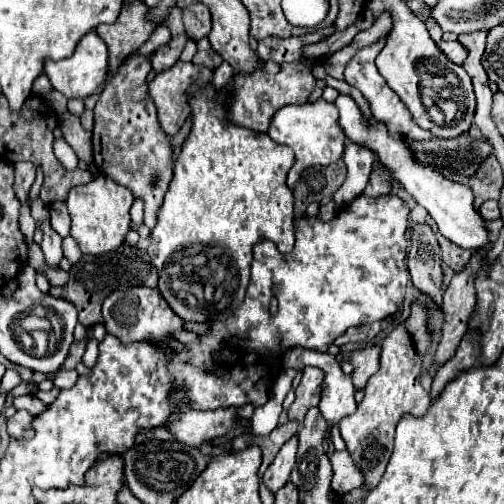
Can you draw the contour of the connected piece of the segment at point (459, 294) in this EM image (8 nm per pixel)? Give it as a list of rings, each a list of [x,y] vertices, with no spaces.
[[[483,250],[477,252],[471,262],[463,268],[463,272],[457,272],[447,286],[443,294],[443,330],[441,338],[437,342],[437,350],[433,354],[433,364],[443,366],[449,358],[453,358],[465,330],[467,320],[475,304],[475,286],[473,286],[473,272],[481,266]]]

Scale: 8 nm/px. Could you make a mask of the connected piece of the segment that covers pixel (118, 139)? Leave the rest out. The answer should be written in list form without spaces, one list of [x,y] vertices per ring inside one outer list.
[[[131,56],[121,66],[119,72],[107,82],[101,98],[95,104],[95,128],[93,128],[93,160],[95,166],[113,180],[127,186],[135,196],[145,202],[143,224],[147,228],[155,226],[155,214],[161,208],[163,196],[173,178],[171,162],[171,142],[157,124],[157,112],[153,100],[147,94],[147,74],[151,72],[151,62],[147,56]]]

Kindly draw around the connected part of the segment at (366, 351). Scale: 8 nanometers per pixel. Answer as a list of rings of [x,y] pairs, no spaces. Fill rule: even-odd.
[[[369,346],[353,352],[351,364],[355,370],[351,374],[351,380],[355,390],[361,390],[367,384],[367,380],[379,370],[379,350],[379,346]]]

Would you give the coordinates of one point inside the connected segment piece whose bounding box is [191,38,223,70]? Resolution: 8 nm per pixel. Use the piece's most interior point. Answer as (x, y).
(205, 56)

